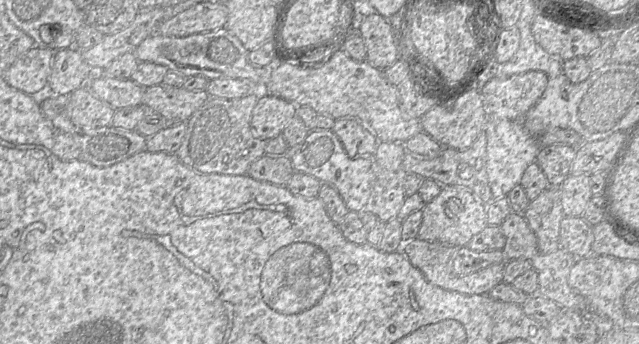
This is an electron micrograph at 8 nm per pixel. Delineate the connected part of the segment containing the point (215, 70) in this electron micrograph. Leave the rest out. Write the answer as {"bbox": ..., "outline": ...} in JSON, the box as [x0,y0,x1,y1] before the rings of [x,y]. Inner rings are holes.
{"bbox":[134,27,271,90],"outline":[[[225,27],[185,37],[153,34],[143,40],[134,54],[139,62],[154,62],[164,65],[186,77],[202,75],[208,80],[216,78],[241,79],[257,90],[262,90],[271,77],[271,67],[258,67],[249,60],[249,51],[241,41]]]}

